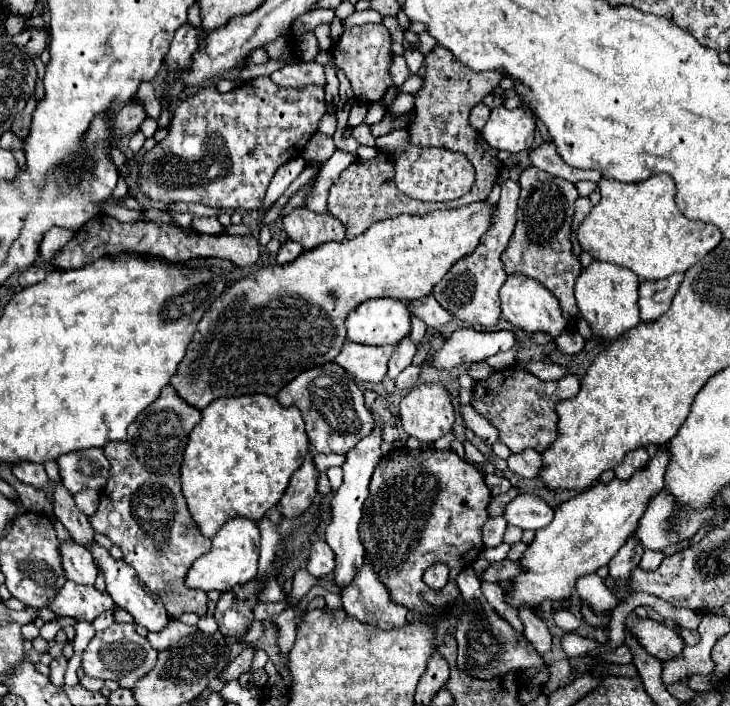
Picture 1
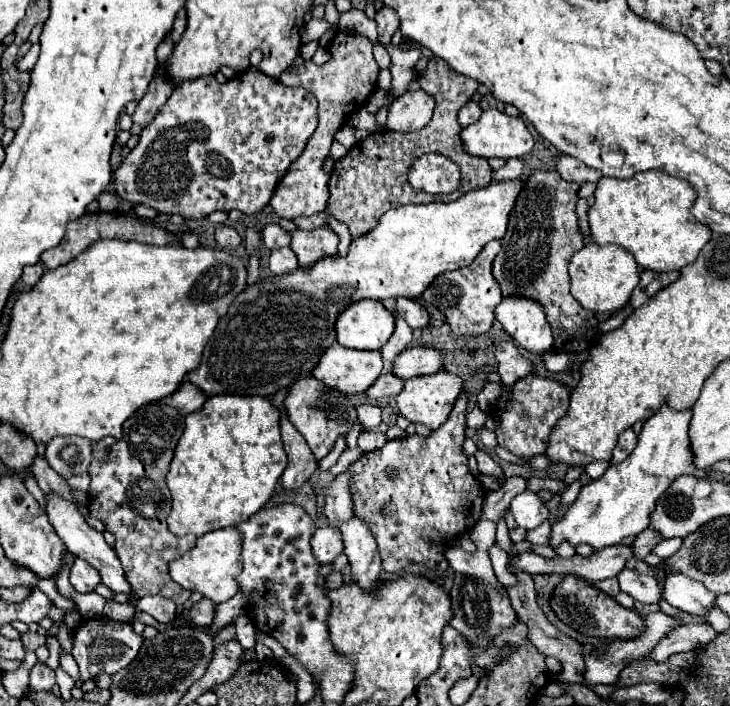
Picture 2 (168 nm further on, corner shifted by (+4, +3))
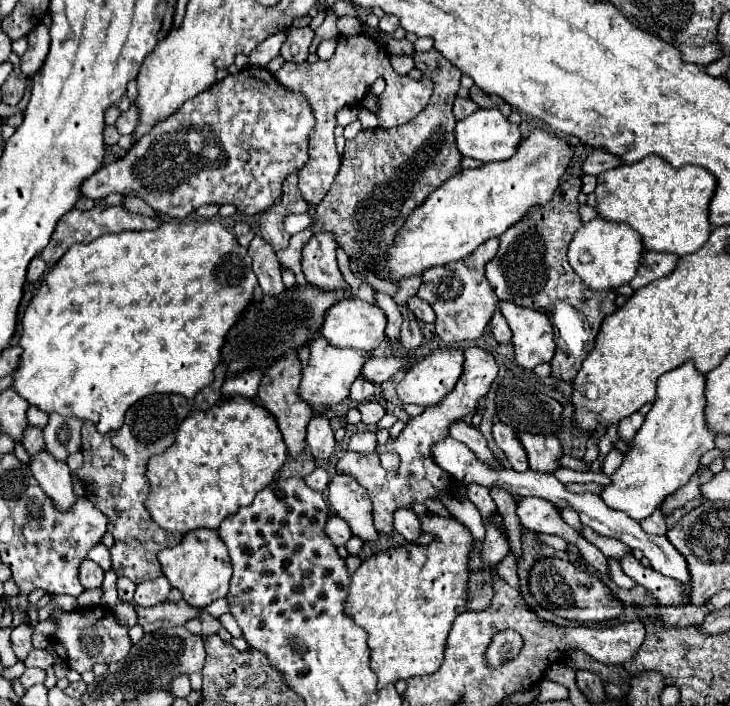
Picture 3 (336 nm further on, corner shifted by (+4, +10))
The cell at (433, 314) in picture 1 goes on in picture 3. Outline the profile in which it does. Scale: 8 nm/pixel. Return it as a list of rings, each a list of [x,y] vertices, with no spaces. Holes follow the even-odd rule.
[[[412,296],[410,300],[408,300],[408,308],[410,308],[410,312],[418,318],[418,320],[422,320],[422,322],[434,322],[434,310],[432,310],[432,306],[428,304],[428,302],[424,302],[424,300],[420,300],[418,296]]]

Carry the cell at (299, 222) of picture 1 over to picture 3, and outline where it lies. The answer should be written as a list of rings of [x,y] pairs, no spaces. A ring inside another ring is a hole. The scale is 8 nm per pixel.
[[[314,234],[302,250],[302,272],[306,280],[314,286],[320,286],[324,292],[350,288],[338,270],[336,248],[338,244],[332,240],[332,236]]]

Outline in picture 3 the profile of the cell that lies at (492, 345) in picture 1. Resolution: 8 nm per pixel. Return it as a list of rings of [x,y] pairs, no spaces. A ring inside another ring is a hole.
[[[390,354],[390,356],[384,356],[384,358],[372,356],[364,362],[360,376],[364,380],[380,386],[382,382],[390,380],[398,372],[398,368],[402,368],[402,364],[404,364],[404,360],[402,360],[400,354]]]

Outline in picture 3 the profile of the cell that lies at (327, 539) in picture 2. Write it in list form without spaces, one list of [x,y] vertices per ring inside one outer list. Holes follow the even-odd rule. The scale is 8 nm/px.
[[[330,516],[328,524],[326,524],[326,532],[336,546],[344,546],[352,538],[350,526],[340,516]]]

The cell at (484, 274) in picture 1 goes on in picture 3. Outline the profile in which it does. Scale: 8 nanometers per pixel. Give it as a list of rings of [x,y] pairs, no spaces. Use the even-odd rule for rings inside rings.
[[[488,240],[488,244],[472,252],[472,256],[466,256],[464,260],[456,260],[444,266],[432,266],[422,274],[422,286],[418,288],[416,296],[420,296],[434,308],[436,312],[434,326],[442,342],[456,344],[464,340],[476,340],[486,330],[492,312],[496,310],[496,294],[492,292],[492,286],[484,276],[484,268],[496,256],[496,252],[498,240]],[[456,280],[460,280],[462,288],[456,288]]]

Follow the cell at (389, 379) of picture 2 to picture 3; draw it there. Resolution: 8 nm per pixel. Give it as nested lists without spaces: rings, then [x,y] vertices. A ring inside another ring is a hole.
[[[356,380],[352,386],[350,386],[350,398],[354,402],[366,402],[374,396],[374,384],[366,384],[366,380]]]

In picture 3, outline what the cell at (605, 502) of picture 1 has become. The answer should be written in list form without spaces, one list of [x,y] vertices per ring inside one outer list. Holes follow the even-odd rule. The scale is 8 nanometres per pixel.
[[[692,360],[658,378],[658,396],[632,440],[632,450],[624,456],[622,466],[612,476],[612,486],[606,486],[600,494],[608,506],[614,506],[640,522],[648,518],[668,494],[688,484],[700,466],[700,456],[714,448],[714,436],[704,418],[704,388],[706,376],[696,370]]]

